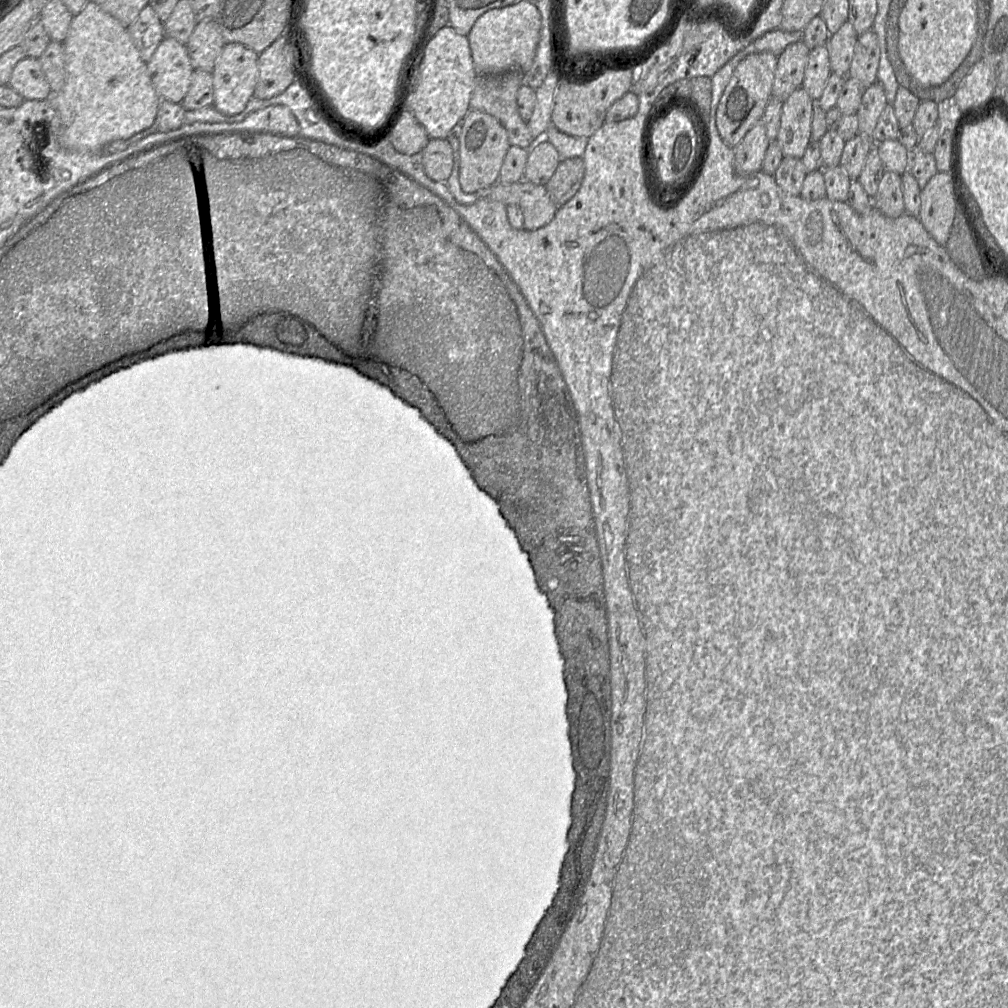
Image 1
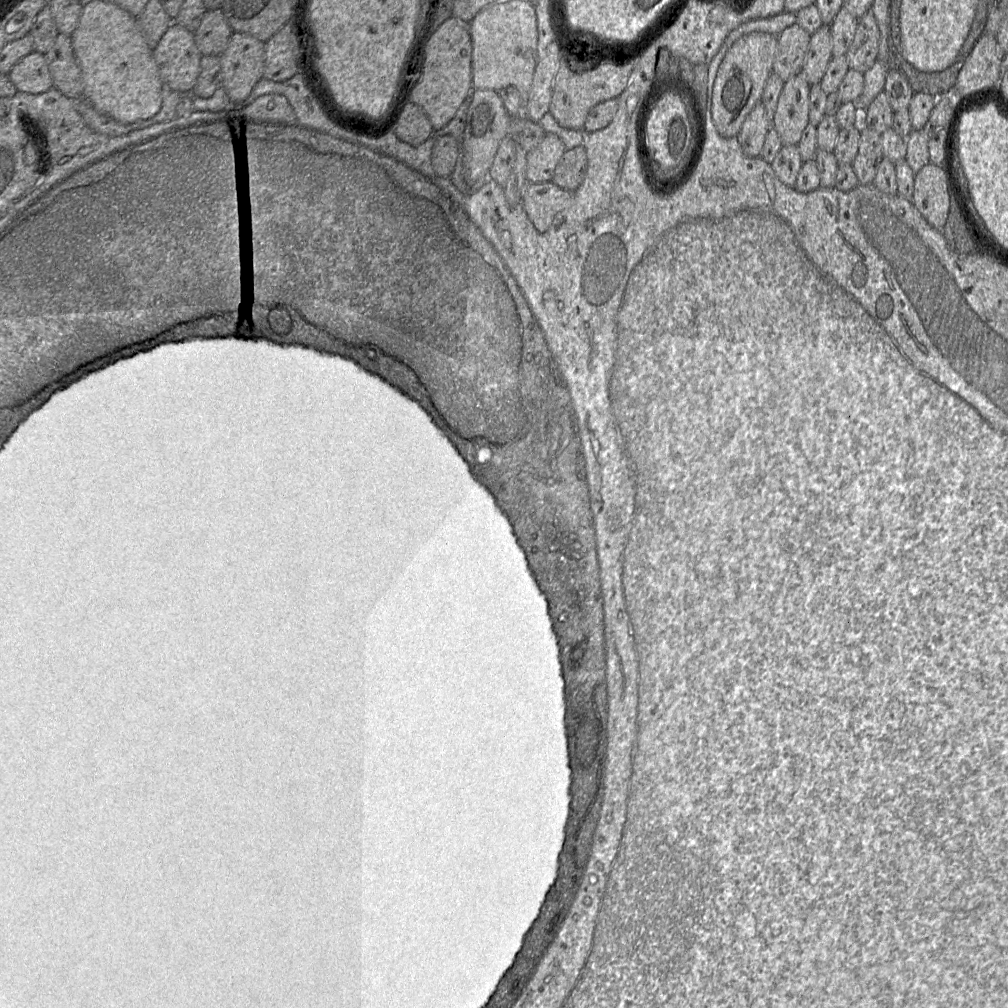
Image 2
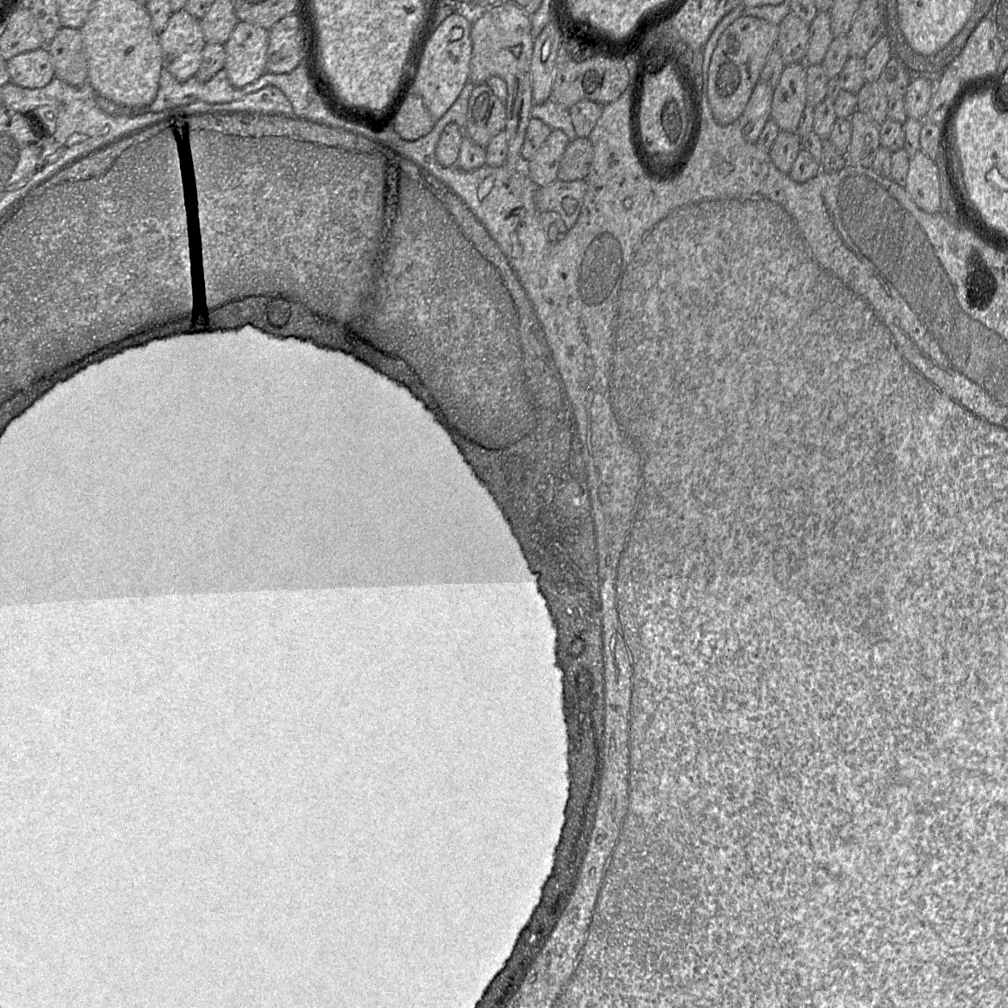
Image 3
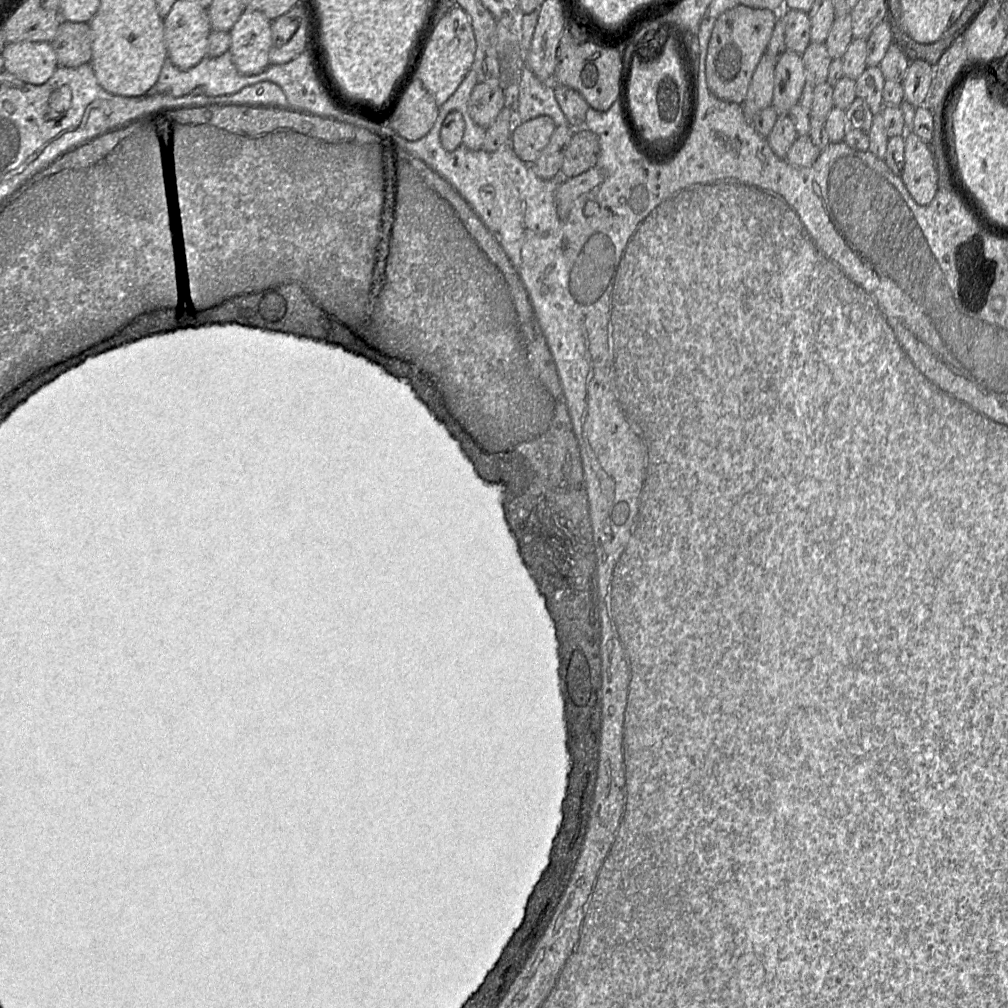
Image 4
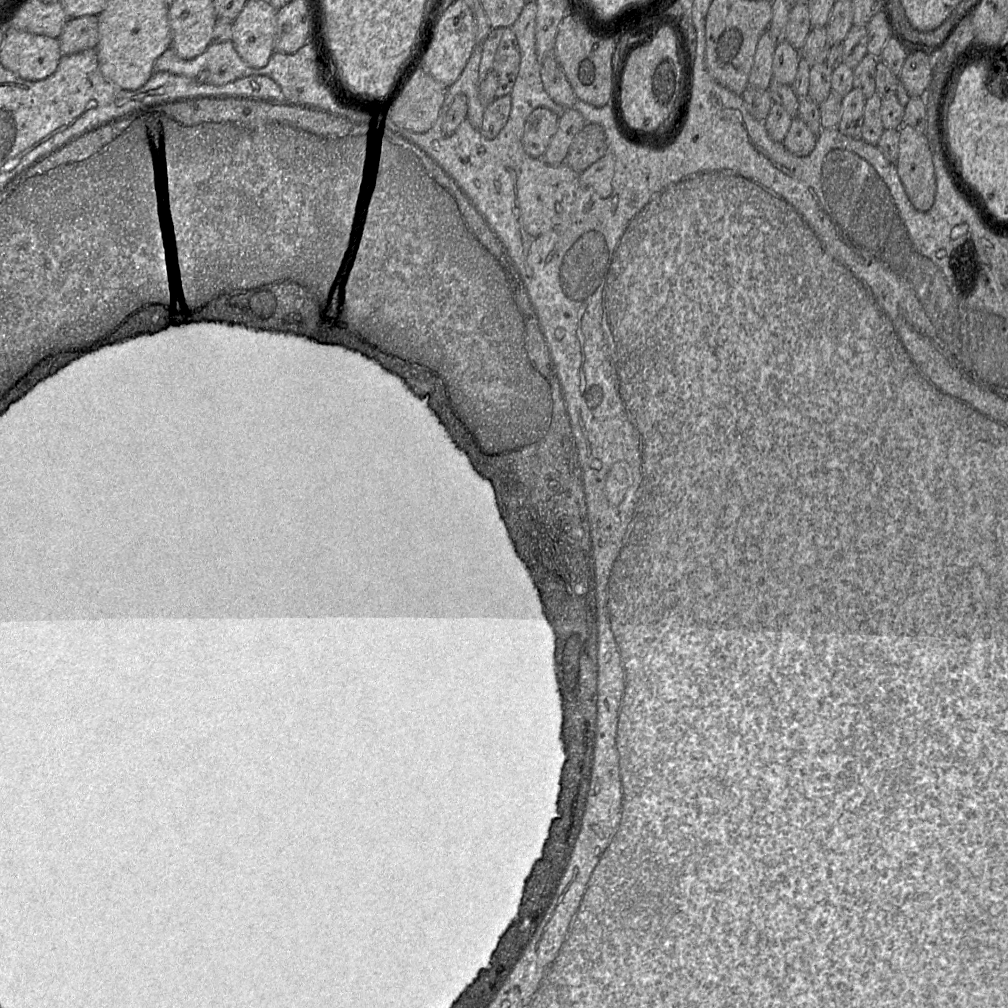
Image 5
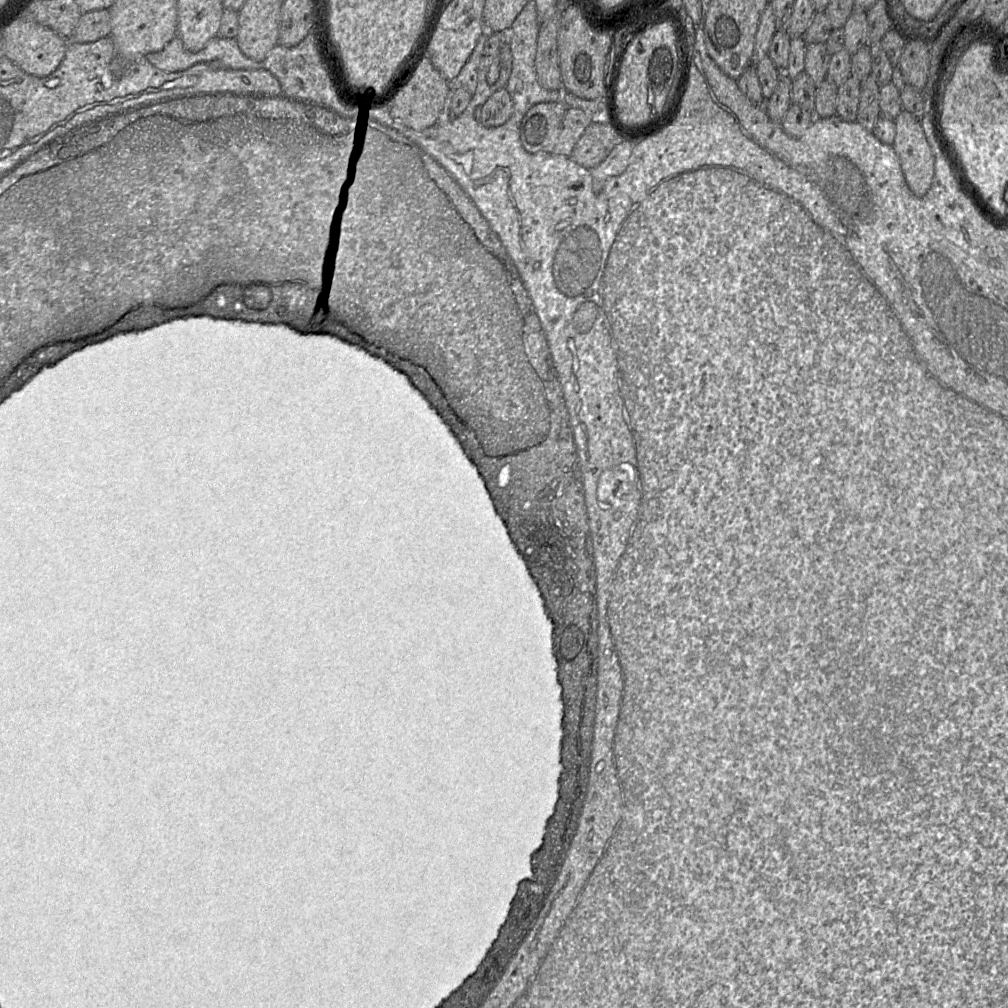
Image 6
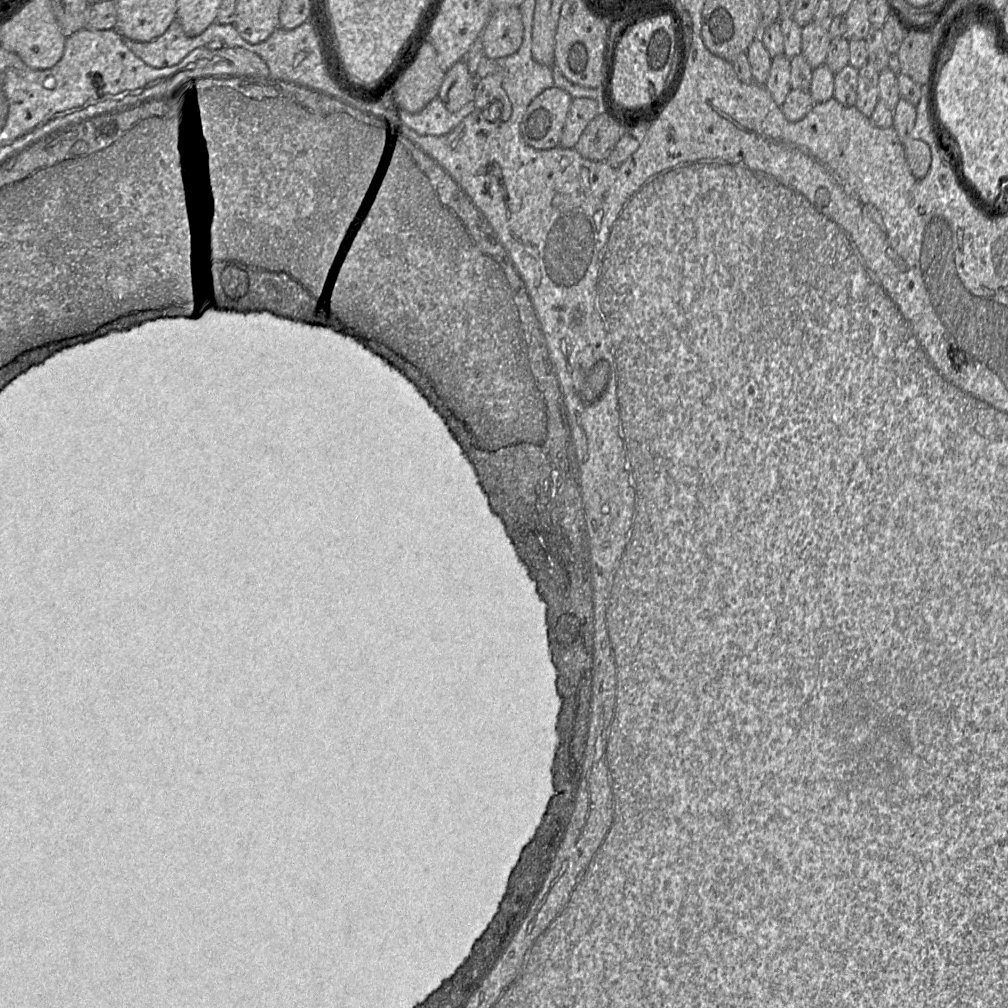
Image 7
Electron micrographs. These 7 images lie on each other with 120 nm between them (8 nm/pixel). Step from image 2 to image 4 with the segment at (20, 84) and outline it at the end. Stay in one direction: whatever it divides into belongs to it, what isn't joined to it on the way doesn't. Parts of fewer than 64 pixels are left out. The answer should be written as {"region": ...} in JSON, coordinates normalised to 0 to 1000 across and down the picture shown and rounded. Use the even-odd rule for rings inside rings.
{"region":[[[49,42],[6,43],[1,52],[4,69],[25,82],[42,84],[58,66],[55,50]]]}

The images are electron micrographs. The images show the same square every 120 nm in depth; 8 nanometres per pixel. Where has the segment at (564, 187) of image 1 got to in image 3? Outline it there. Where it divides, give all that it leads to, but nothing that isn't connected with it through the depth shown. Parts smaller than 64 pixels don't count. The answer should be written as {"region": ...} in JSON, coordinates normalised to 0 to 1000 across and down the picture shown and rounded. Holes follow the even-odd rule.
{"region":[[[571,136],[564,140],[556,161],[554,179],[580,179],[587,159],[588,145],[584,137]]]}

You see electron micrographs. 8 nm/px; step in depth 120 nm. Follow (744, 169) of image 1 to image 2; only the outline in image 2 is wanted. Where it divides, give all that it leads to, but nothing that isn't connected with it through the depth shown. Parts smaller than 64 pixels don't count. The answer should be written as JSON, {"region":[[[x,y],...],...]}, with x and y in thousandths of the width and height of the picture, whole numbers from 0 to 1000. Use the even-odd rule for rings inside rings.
{"region":[[[752,99],[741,114],[731,135],[737,151],[743,156],[755,156],[765,121],[756,99]]]}

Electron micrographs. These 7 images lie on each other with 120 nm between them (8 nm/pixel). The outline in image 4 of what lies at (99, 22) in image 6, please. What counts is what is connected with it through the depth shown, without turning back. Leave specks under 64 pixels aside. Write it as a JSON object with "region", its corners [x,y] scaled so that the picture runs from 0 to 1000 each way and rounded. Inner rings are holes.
{"region":[[[61,20],[51,42],[58,65],[75,67],[89,63],[91,57],[91,33],[88,23]]]}

